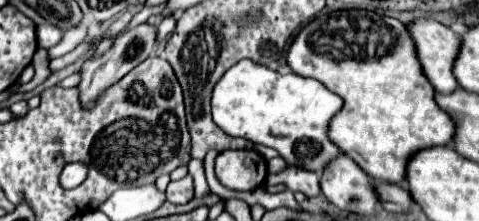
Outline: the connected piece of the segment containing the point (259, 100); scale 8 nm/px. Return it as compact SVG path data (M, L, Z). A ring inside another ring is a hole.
M239 60L231 66L213 90L213 122L229 136L241 136L275 148L289 166L321 172L335 158L343 156L341 148L327 136L331 118L343 108L343 98L319 80L299 74L279 74L251 60Z

